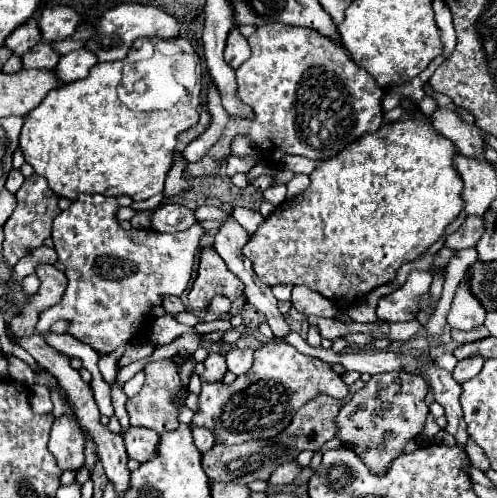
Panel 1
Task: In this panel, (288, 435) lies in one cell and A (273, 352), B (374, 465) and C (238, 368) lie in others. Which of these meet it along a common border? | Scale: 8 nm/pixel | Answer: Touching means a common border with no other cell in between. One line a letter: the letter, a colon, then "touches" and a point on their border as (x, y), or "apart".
A: touches (287, 423)
B: touches (334, 418)
C: apart

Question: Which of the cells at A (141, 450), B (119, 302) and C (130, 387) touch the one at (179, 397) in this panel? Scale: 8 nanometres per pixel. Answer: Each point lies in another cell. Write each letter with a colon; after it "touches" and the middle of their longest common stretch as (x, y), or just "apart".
A: touches (146, 427)
B: apart
C: touches (141, 387)

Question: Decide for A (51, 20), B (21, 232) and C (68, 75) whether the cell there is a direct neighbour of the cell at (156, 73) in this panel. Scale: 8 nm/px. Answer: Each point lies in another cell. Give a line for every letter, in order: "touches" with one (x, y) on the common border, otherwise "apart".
A: apart
B: touches (47, 184)
C: touches (82, 78)

